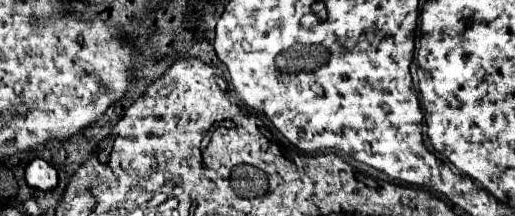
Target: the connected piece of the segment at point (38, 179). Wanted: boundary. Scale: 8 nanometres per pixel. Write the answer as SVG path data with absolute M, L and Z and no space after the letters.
M41 158L33 160L27 168L27 182L29 186L41 188L41 190L54 190L58 185L55 170L51 170L51 165Z

